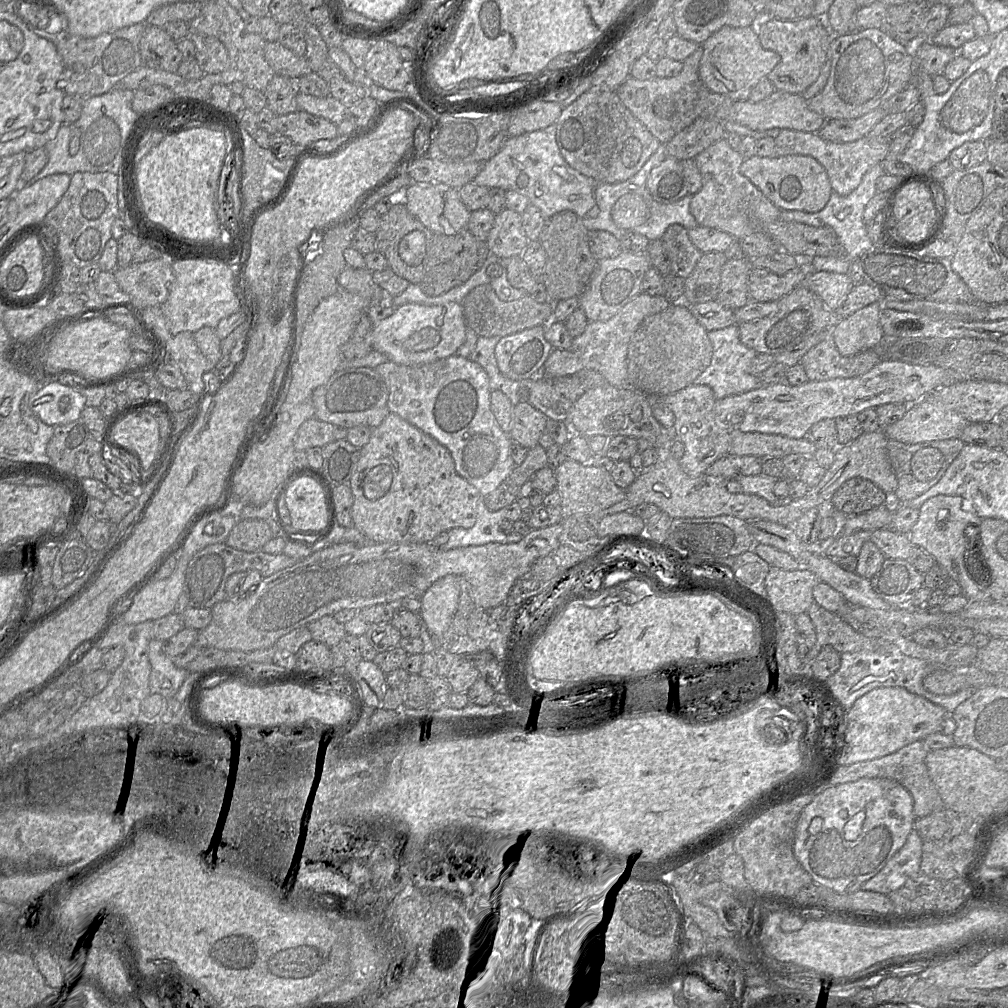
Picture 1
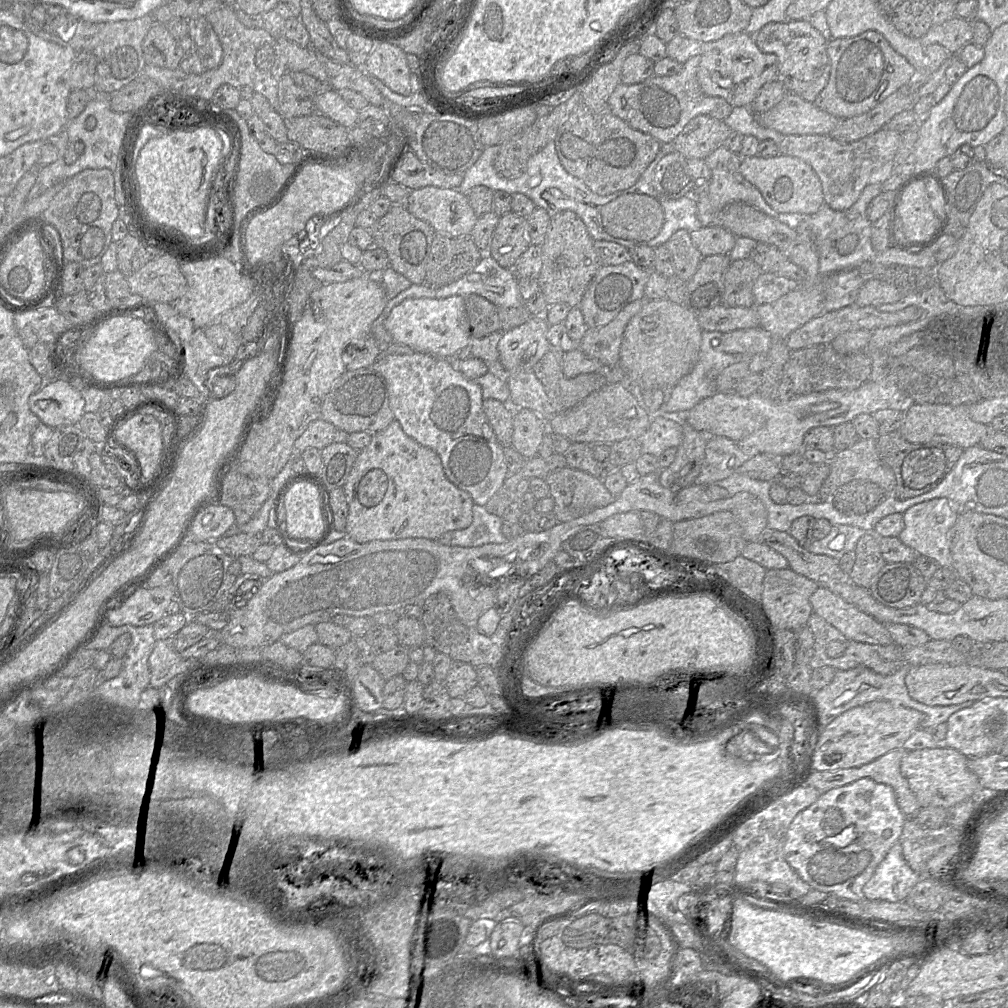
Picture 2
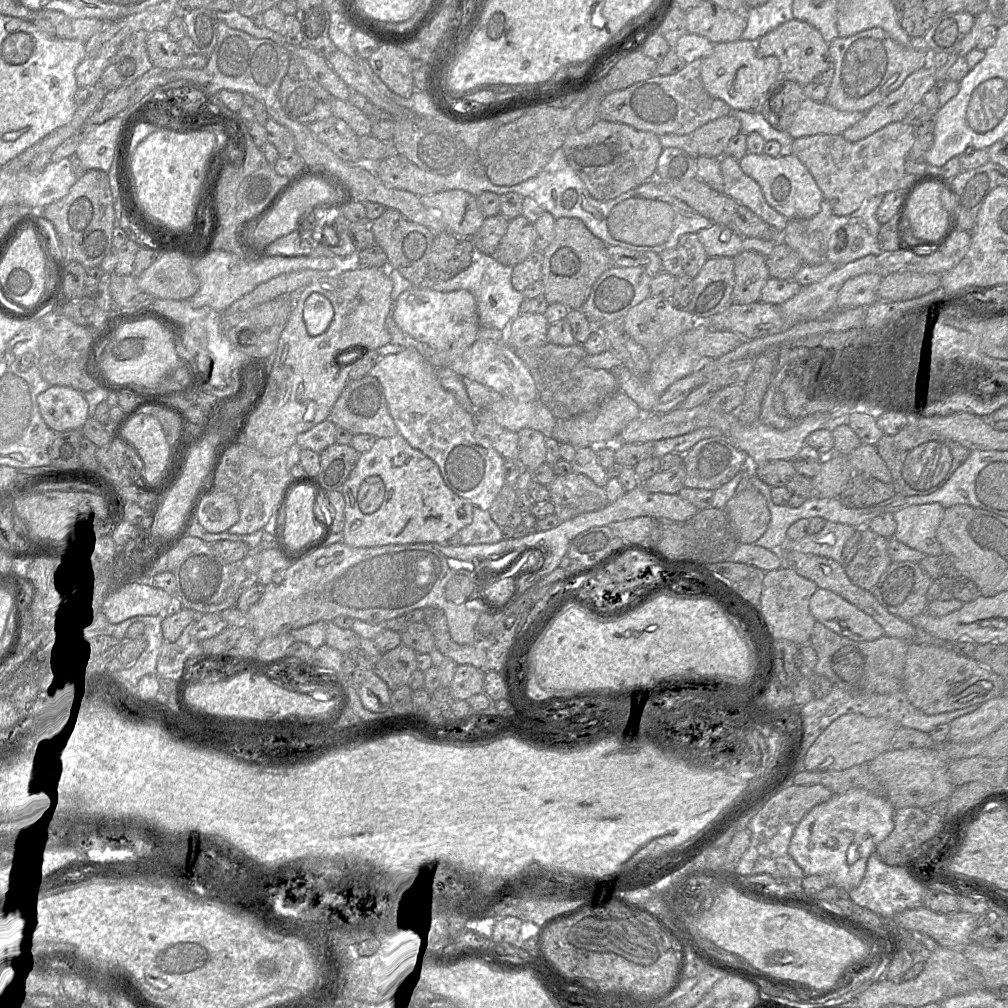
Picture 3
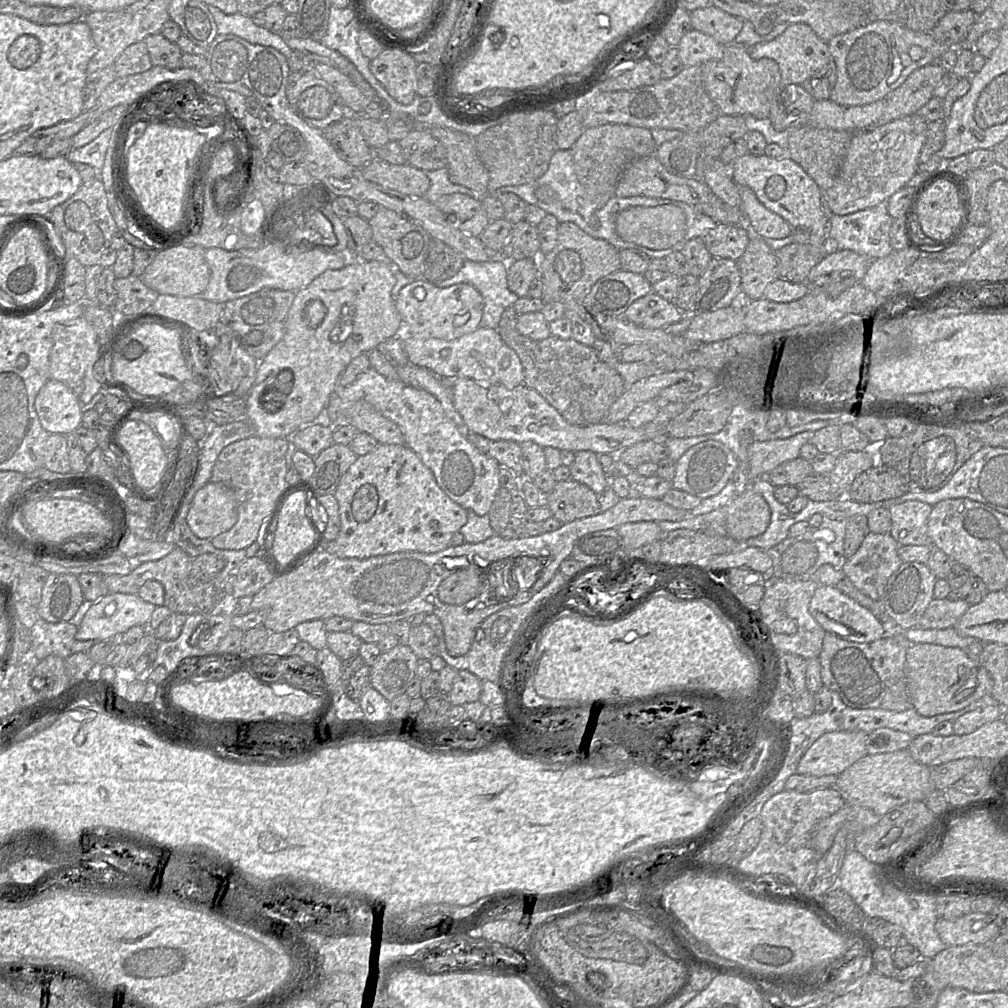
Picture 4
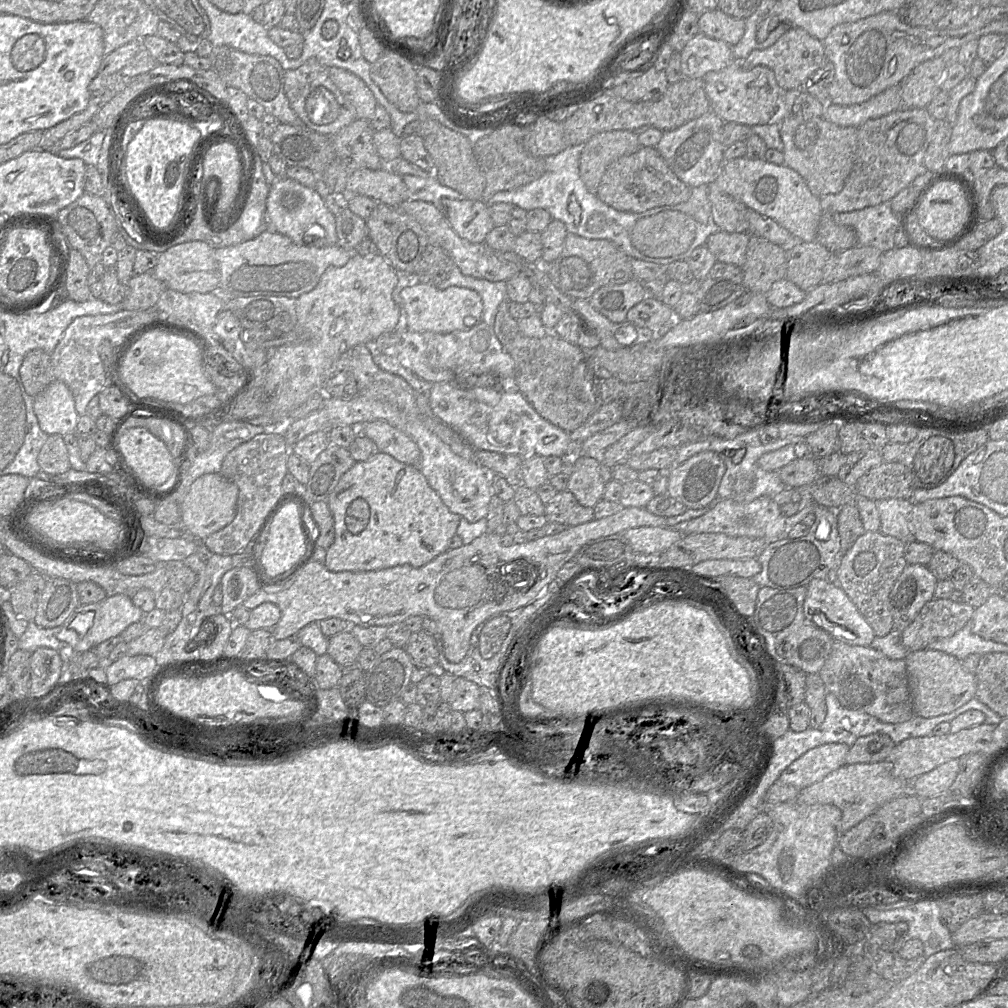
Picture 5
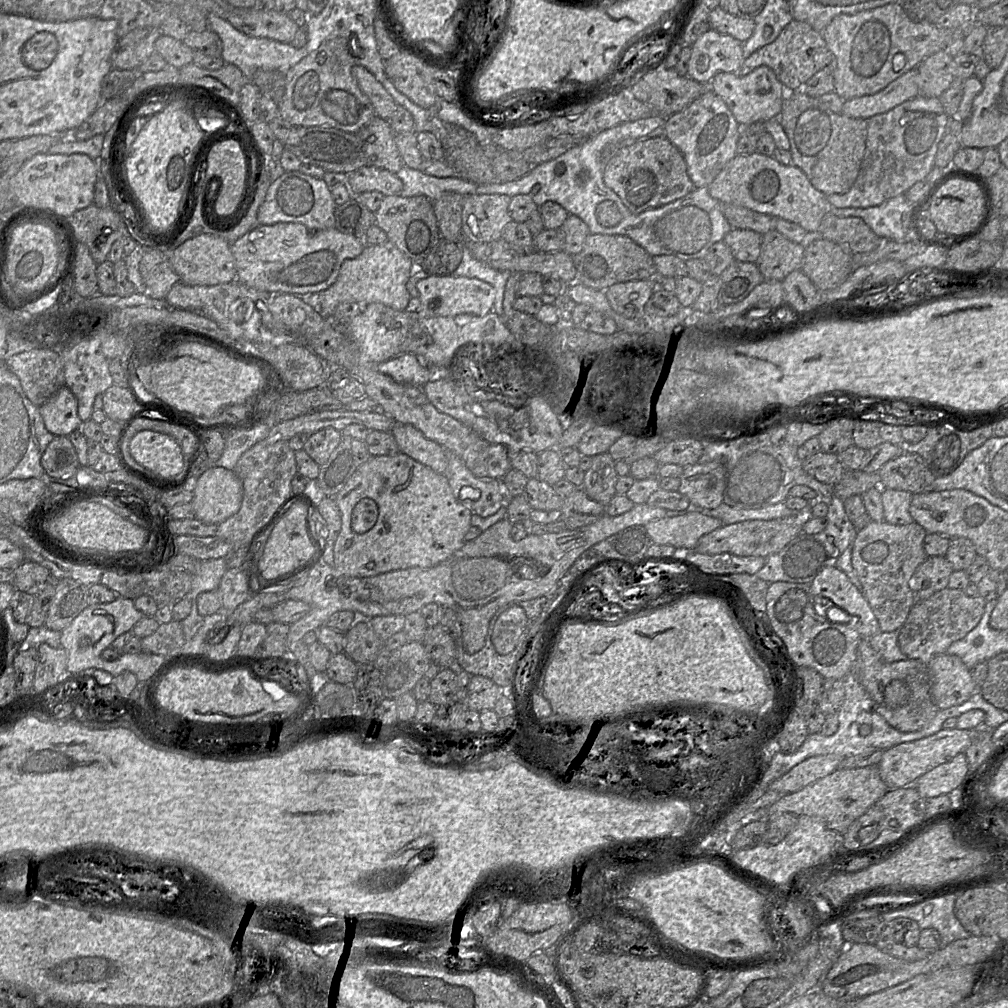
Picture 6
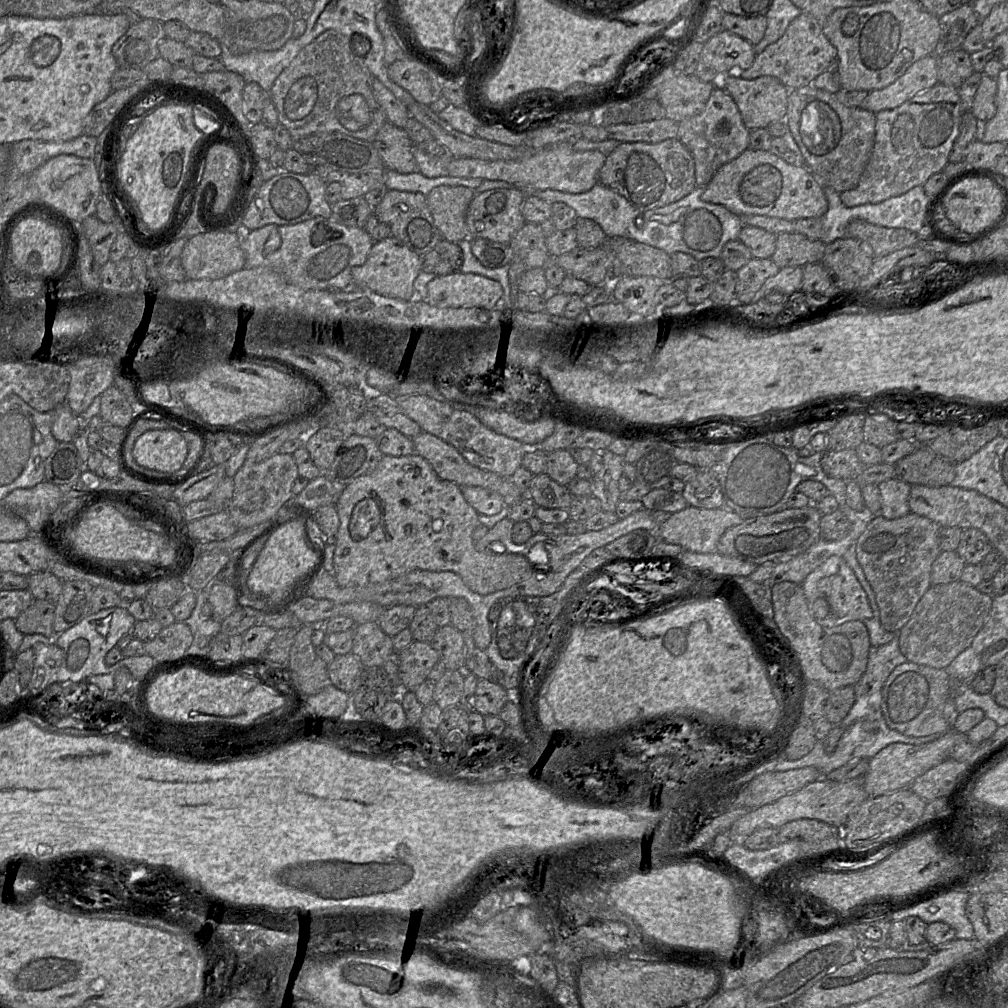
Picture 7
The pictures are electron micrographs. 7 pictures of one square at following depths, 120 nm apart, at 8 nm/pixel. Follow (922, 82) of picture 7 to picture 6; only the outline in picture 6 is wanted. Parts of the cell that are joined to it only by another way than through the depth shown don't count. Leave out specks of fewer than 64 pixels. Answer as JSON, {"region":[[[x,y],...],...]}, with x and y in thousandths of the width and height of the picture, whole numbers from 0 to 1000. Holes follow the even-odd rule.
{"region":[[[904,68],[874,90],[837,101],[835,113],[852,118],[863,118],[876,113],[912,94],[910,68]]]}

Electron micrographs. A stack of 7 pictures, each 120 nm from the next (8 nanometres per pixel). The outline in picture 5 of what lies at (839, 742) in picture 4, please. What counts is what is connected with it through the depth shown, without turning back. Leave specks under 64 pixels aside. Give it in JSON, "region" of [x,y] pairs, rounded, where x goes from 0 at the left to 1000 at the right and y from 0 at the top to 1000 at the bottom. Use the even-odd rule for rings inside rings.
{"region":[[[821,737],[804,743],[784,758],[772,775],[796,784],[838,759],[842,742],[836,737]]]}

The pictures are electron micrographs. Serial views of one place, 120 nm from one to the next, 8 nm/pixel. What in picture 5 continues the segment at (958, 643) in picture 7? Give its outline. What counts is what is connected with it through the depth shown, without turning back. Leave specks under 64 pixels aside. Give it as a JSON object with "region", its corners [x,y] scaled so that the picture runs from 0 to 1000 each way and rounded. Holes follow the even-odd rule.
{"region":[[[927,593],[894,627],[894,636],[903,646],[921,643],[925,636],[941,632],[962,618],[966,604],[942,593]]]}

